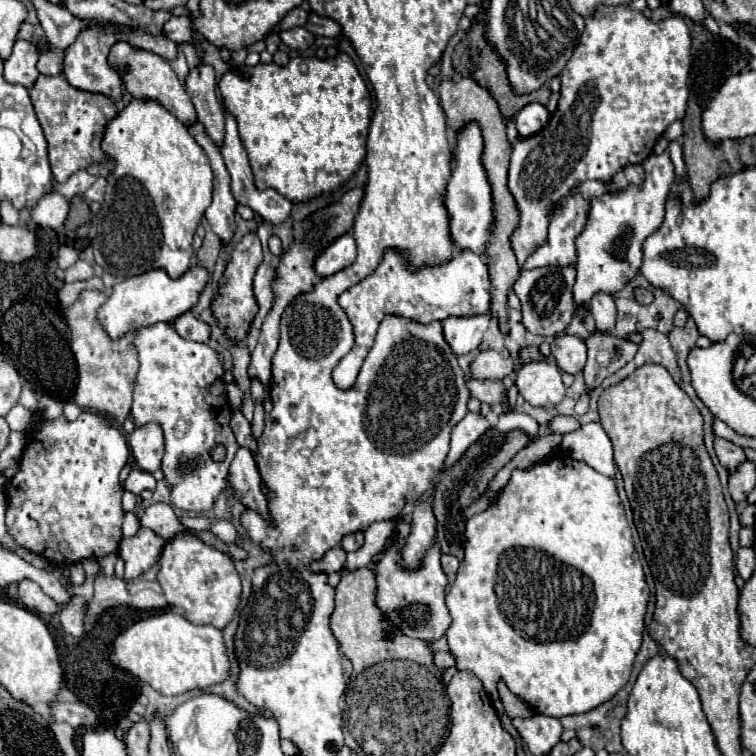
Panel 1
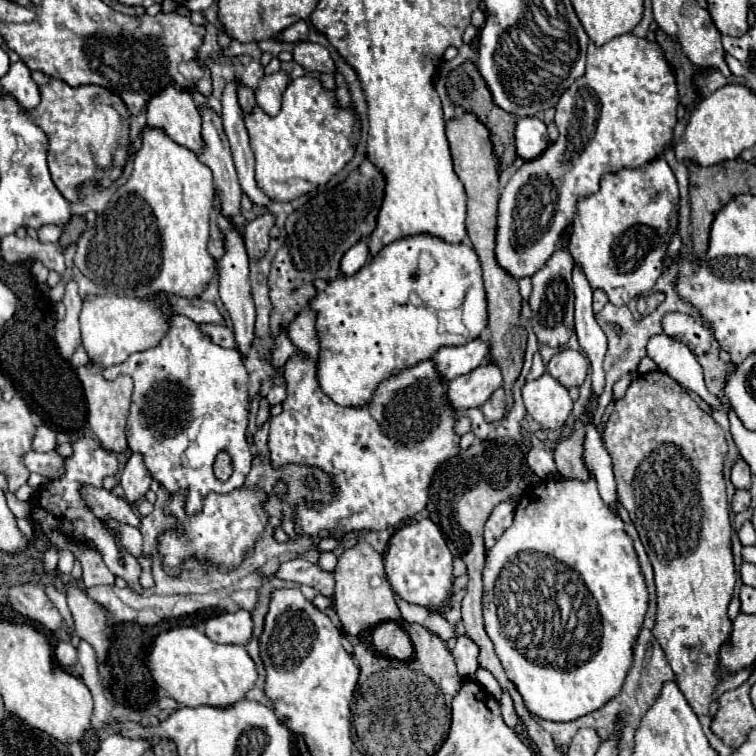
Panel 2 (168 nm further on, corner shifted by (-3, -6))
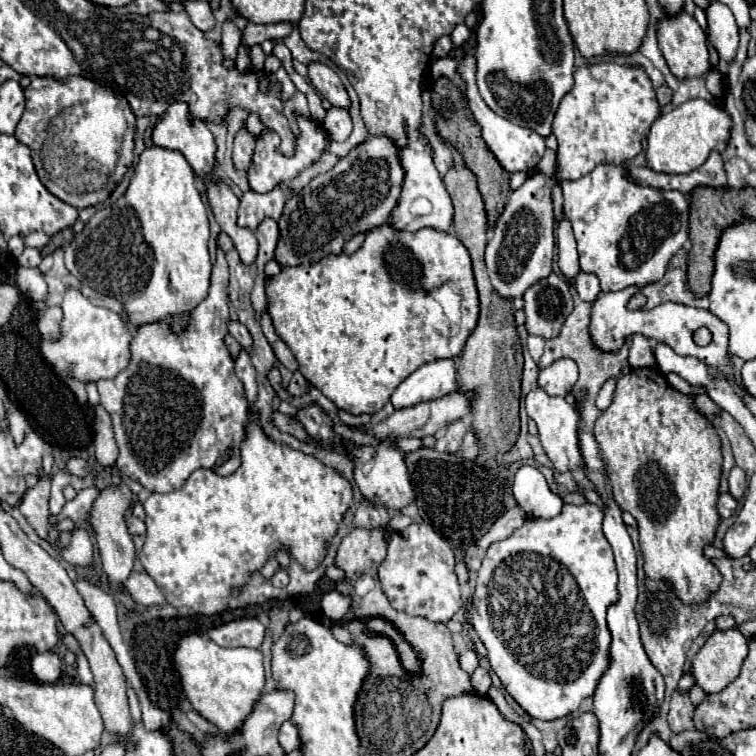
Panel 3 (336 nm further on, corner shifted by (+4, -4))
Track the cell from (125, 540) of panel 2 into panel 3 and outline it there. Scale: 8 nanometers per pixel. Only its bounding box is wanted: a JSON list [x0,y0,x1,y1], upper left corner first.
[91,484,135,592]

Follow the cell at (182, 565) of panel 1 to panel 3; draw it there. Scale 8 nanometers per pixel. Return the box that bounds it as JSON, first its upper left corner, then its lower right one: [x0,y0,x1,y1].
[207,618,265,648]

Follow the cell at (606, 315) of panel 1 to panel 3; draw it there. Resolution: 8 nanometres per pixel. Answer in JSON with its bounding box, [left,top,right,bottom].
[575,270,601,302]

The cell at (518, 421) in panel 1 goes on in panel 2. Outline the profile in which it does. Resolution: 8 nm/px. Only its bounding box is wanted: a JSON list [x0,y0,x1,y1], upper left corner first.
[526,446,558,480]

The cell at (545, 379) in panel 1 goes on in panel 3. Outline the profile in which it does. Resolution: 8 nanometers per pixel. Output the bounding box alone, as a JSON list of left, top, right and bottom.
[525,386,583,472]

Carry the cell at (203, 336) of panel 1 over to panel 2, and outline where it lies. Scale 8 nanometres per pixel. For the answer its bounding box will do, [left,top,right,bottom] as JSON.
[200,324,236,348]

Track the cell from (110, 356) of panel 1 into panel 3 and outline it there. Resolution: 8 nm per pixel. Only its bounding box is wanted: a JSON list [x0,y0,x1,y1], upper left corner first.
[95,406,117,466]

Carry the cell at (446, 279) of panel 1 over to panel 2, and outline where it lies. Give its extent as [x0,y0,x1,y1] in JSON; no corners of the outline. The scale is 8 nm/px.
[312,234,488,406]

